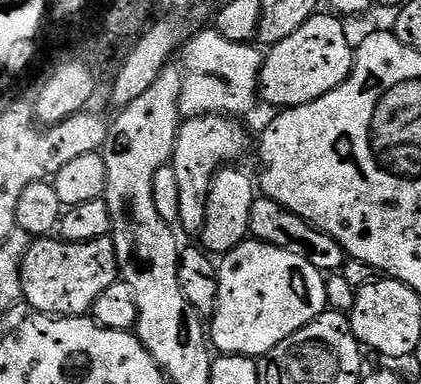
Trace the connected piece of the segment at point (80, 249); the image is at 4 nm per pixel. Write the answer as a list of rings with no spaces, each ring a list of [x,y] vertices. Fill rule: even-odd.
[[[39,236],[32,241],[29,252],[23,261],[23,271],[21,272],[23,302],[26,303],[26,305],[31,305],[32,307],[30,309],[37,314],[49,314],[60,318],[78,318],[80,316],[87,316],[94,311],[95,301],[101,296],[101,292],[105,292],[105,288],[109,288],[109,284],[116,282],[119,277],[119,261],[115,255],[115,243],[111,241],[110,237],[98,238],[92,242],[64,242],[63,239],[58,236]]]

